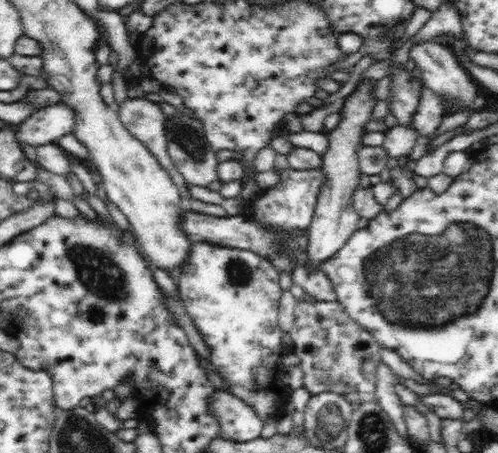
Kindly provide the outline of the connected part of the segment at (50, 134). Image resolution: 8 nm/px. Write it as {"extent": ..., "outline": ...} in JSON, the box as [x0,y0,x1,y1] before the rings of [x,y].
{"extent":[16,103,75,147],"outline":[[[57,103],[35,111],[31,117],[19,124],[16,141],[39,147],[45,143],[56,143],[61,136],[72,133],[75,114],[69,106]]]}

